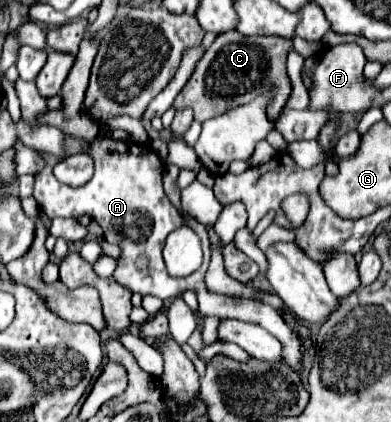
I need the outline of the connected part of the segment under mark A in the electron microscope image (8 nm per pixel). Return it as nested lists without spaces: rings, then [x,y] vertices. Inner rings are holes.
[[[65,134],[65,142],[63,142],[63,158],[75,156],[75,154],[87,154],[91,156],[93,164],[95,164],[95,174],[93,178],[78,188],[59,184],[57,178],[53,176],[53,166],[62,158],[57,159],[55,154],[43,152],[39,150],[39,156],[45,160],[45,168],[41,172],[35,174],[35,188],[33,188],[33,198],[37,200],[37,204],[41,206],[41,210],[49,216],[49,218],[91,216],[101,228],[103,228],[103,236],[107,242],[117,244],[121,248],[121,260],[117,264],[115,270],[115,280],[129,288],[131,292],[139,292],[139,294],[151,294],[157,296],[161,300],[167,298],[175,298],[179,292],[185,290],[195,290],[197,298],[199,298],[199,310],[205,316],[217,316],[217,318],[237,318],[237,320],[251,320],[257,322],[261,326],[265,326],[281,344],[285,354],[287,364],[293,370],[301,370],[303,368],[303,354],[301,354],[301,340],[299,336],[289,330],[289,326],[283,322],[283,318],[279,316],[279,312],[275,308],[271,308],[269,304],[261,304],[261,302],[249,302],[249,300],[233,300],[233,298],[225,298],[225,294],[215,294],[209,292],[205,288],[205,272],[209,266],[209,238],[205,232],[205,226],[195,222],[189,222],[189,228],[193,228],[193,232],[201,238],[203,244],[203,264],[199,270],[195,270],[189,278],[173,278],[169,276],[161,250],[165,246],[165,238],[169,232],[177,230],[179,226],[183,226],[181,216],[177,214],[177,210],[171,206],[171,202],[167,200],[165,192],[163,192],[163,162],[161,158],[153,152],[151,146],[147,144],[135,144],[135,142],[115,142],[107,136],[95,136],[89,142],[83,142],[81,138],[75,138],[71,134]]]

